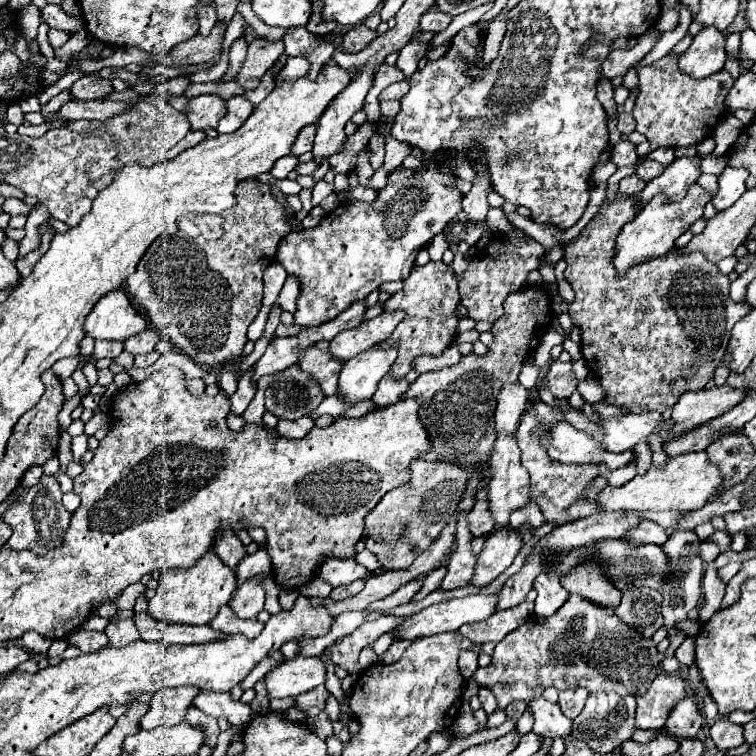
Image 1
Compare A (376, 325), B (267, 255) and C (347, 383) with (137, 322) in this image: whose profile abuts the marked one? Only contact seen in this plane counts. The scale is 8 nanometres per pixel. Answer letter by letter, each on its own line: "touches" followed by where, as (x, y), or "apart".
A: apart
B: touches (143, 315)
C: apart

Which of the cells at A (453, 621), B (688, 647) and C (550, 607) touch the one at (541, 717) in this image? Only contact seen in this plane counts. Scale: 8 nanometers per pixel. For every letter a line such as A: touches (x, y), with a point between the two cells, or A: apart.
A: apart
B: apart
C: apart

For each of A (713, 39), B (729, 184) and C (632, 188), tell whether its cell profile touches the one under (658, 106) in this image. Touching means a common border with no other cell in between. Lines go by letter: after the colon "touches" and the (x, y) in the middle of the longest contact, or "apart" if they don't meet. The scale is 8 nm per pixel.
A: touches (690, 75)
B: apart
C: apart

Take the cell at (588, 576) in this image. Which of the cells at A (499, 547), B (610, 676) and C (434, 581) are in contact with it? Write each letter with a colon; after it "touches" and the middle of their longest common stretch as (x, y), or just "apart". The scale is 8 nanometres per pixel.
A: apart
B: touches (591, 600)
C: apart

